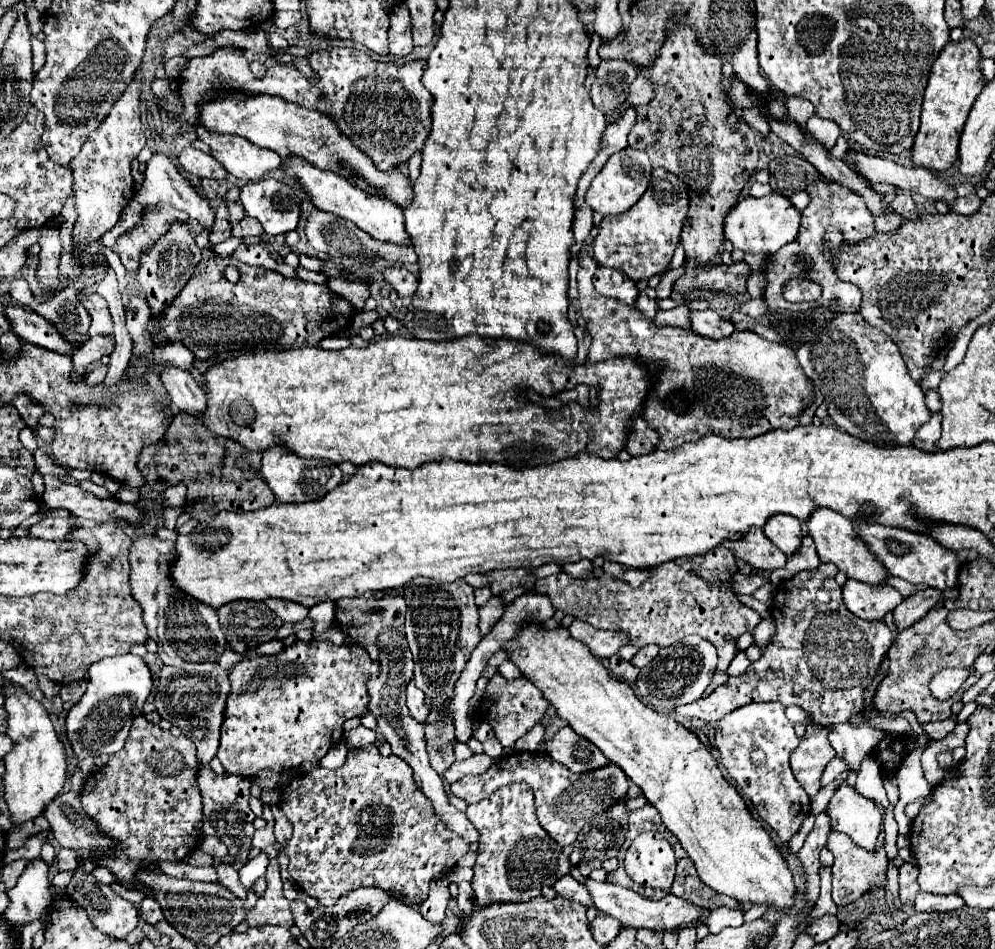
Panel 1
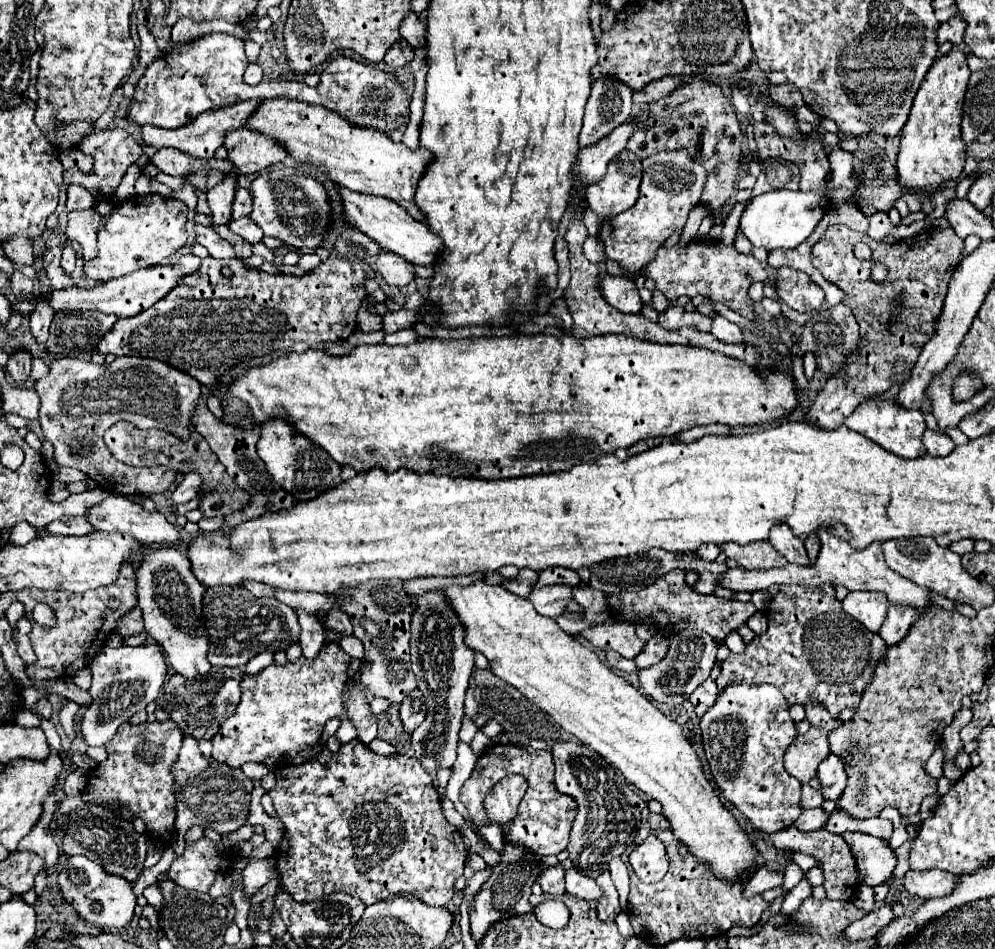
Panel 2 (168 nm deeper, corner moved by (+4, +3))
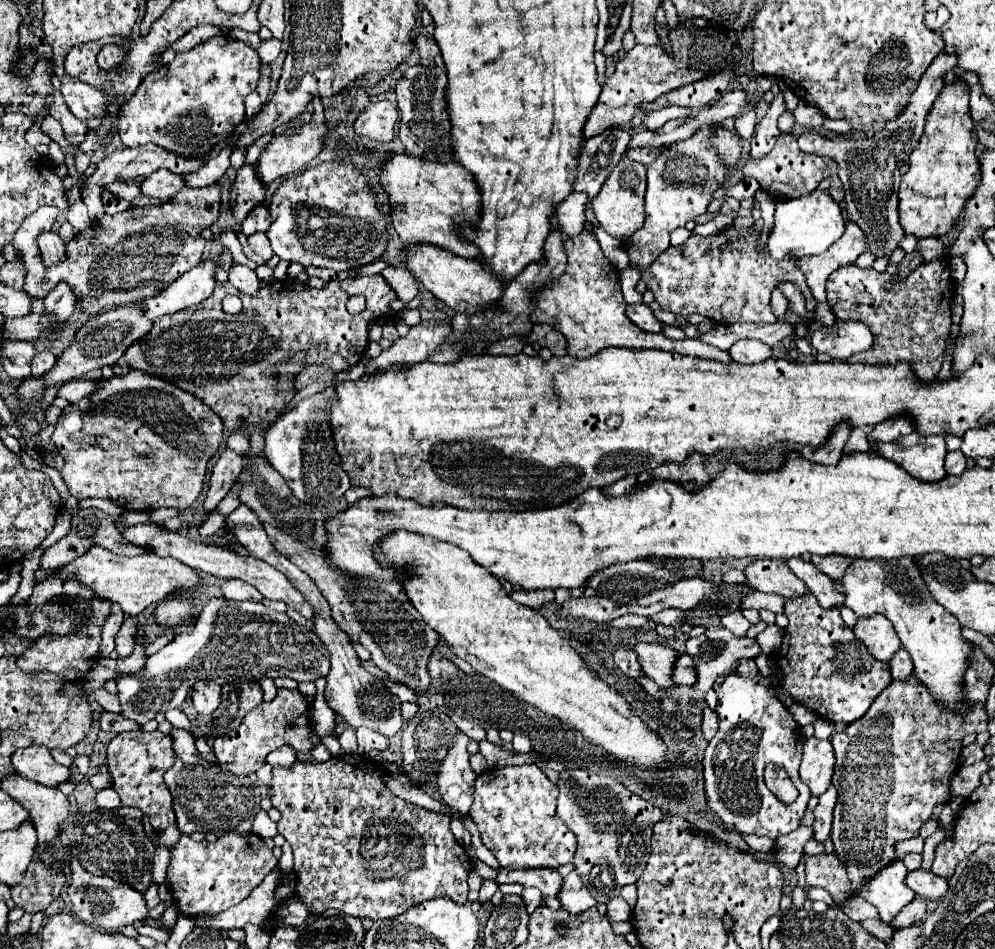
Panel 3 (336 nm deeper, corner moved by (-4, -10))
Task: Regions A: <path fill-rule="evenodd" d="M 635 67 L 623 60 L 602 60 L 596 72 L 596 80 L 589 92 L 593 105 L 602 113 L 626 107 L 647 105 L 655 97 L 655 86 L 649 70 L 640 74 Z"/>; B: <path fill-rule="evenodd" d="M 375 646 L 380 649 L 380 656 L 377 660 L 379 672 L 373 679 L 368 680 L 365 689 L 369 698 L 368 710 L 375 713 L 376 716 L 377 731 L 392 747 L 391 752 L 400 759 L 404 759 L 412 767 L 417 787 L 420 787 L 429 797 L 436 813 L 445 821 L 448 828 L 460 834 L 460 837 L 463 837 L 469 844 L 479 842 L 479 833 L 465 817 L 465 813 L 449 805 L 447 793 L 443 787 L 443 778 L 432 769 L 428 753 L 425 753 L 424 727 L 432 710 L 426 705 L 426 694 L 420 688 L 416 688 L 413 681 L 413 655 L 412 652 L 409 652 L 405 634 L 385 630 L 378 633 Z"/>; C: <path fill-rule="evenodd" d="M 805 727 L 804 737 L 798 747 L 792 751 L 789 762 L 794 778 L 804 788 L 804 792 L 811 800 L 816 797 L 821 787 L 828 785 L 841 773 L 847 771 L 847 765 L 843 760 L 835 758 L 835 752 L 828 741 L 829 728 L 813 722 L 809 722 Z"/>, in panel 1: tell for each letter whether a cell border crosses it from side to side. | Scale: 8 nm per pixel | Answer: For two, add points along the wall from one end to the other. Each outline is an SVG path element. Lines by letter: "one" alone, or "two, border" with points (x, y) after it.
A: two, border (639, 74), (630, 83), (626, 99), (627, 104)
B: two, border (412, 680), (406, 685), (405, 689), (407, 709), (416, 721), (424, 724)
C: two, border (834, 758), (823, 768), (820, 775), (821, 786)

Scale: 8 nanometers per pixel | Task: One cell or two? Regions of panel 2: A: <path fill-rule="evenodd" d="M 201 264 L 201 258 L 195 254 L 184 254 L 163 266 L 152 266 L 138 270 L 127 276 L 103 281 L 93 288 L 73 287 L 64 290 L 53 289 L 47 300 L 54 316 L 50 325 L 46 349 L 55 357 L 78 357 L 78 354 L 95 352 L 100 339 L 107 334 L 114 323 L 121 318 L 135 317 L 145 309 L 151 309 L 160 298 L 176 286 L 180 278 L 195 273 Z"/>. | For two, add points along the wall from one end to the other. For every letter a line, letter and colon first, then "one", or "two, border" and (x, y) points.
A: two, border (54, 312), (60, 309), (73, 312), (79, 309), (90, 309), (110, 313), (118, 319)

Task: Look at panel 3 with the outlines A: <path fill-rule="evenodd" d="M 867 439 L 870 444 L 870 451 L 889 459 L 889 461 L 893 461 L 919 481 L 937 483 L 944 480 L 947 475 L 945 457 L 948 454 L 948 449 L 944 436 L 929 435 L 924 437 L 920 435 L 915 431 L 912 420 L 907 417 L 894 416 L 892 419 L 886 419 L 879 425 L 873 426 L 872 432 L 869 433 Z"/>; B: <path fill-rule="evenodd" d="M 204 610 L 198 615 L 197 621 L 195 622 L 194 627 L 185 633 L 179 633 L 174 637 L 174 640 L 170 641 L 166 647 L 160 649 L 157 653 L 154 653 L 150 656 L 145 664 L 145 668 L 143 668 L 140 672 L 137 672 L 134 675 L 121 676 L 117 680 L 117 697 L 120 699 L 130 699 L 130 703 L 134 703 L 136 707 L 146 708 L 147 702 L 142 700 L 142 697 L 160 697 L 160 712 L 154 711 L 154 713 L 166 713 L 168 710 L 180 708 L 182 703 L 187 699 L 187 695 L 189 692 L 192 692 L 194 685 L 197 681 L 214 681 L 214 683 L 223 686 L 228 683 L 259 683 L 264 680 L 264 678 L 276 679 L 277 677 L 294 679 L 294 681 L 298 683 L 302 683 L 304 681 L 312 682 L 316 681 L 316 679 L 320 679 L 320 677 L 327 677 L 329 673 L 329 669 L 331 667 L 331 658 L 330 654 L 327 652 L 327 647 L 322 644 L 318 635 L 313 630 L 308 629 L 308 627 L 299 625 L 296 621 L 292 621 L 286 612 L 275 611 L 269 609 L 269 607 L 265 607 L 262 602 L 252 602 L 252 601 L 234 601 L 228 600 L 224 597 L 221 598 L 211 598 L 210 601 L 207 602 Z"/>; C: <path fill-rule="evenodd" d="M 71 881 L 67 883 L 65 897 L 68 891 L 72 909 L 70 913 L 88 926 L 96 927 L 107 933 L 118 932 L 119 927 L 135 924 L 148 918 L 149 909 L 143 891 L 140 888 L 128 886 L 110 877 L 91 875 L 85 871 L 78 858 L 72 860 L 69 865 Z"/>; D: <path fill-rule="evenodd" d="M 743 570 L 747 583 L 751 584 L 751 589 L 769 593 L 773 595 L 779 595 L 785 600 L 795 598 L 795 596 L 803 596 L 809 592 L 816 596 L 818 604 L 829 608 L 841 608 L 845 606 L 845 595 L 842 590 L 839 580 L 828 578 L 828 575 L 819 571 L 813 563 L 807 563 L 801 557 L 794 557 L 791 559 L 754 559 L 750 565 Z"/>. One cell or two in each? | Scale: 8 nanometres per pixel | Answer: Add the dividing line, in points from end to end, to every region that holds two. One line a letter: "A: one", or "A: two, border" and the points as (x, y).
A: two, border (914, 431), (892, 441), (880, 442), (876, 446), (881, 455)
B: one
C: one
D: two, border (786, 561), (787, 566), (809, 591)

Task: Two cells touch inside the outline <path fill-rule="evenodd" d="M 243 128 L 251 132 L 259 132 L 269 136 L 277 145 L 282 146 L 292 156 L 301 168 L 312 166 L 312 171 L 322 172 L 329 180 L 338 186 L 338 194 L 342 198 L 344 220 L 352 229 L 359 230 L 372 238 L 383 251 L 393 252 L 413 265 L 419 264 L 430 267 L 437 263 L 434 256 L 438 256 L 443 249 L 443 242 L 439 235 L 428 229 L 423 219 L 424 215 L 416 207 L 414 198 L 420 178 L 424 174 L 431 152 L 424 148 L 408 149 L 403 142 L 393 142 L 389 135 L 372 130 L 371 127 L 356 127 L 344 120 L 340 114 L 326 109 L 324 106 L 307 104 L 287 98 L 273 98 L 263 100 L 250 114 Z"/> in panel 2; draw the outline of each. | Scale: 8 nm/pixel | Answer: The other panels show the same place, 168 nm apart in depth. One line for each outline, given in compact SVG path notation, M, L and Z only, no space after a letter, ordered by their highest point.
M287 98L263 100L250 114L243 128L269 136L301 168L312 166L312 171L319 170L336 185L341 184L353 192L388 198L404 208L414 220L425 219L414 198L419 180L431 160L429 150L408 149L403 142L393 142L389 135L371 127L352 126L340 114L324 106Z
M341 184L337 186L338 194L342 198L344 220L352 229L367 234L369 238L377 242L377 245L381 246L383 251L398 254L413 265L430 267L437 263L437 258L434 261L434 256L436 252L438 256L442 252L443 242L439 235L428 229L424 221L414 220L404 208L394 201L389 201L388 198L353 192Z

